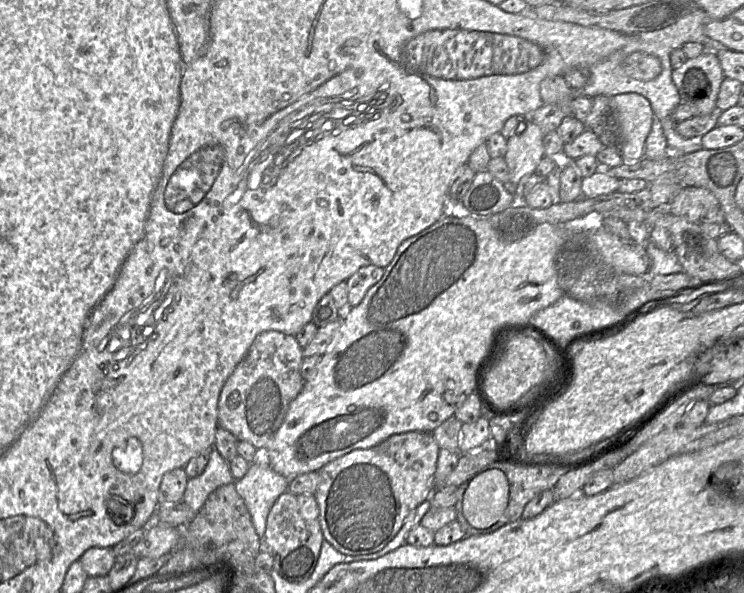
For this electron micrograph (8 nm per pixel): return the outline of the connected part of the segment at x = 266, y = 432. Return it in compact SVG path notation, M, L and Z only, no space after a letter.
M274 330L260 333L254 339L247 355L236 366L235 370L232 372L232 374L229 376L229 378L226 380L225 384L222 387L218 400L218 426L231 432L238 439L238 441L250 442L259 451L264 451L267 448L268 443L273 439L275 433L283 423L289 404L292 402L292 400L294 400L297 397L297 395L301 392L301 390L304 387L306 380L304 380L301 374L301 364L303 358L304 356L302 353L302 348L300 347L294 335L289 335Z

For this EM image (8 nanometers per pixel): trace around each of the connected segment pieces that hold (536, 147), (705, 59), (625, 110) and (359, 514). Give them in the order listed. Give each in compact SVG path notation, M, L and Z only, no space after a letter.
M529 120L523 133L508 139L504 159L510 170L510 181L513 185L518 185L523 177L535 173L539 162L545 156L544 137L540 127Z
M716 52L688 59L681 67L672 71L680 103L692 109L693 117L713 114L718 116L717 98L724 79Z
M636 93L617 94L609 98L617 125L620 154L623 159L640 160L644 157L646 139L654 121L650 102Z
M408 431L399 434L394 434L376 446L366 449L353 450L324 465L319 470L320 482L314 493L319 507L319 522L324 539L326 539L331 545L333 545L336 550L348 555L350 555L350 553L356 550L383 547L387 543L389 543L399 532L411 511L413 511L424 500L428 499L434 492L435 472L437 468L439 452L440 447L431 432Z

